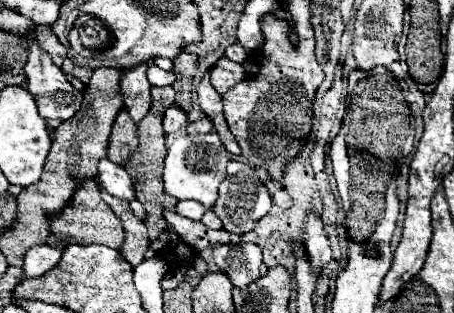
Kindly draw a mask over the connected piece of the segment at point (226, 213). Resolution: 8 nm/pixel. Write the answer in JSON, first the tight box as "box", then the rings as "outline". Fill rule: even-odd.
{"box":[212,161,272,235],"outline":[[[230,161],[228,163],[228,177],[222,181],[220,197],[218,197],[216,205],[212,207],[212,211],[220,217],[224,229],[228,233],[244,235],[254,229],[256,221],[260,221],[270,211],[270,207],[272,207],[272,199],[264,187],[264,183],[254,175],[254,171],[246,163]]]}

